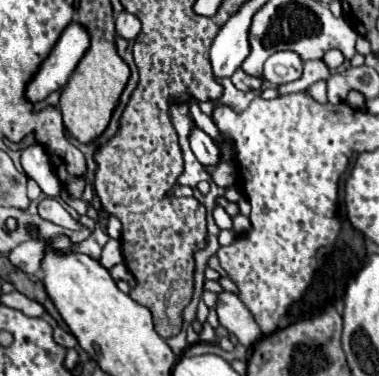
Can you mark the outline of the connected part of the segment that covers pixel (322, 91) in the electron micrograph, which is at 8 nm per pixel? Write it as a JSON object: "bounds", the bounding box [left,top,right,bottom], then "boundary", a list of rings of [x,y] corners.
{"bounds":[306,81,326,103],"boundary":[[[318,81],[314,85],[310,85],[306,89],[308,95],[312,95],[312,99],[316,99],[318,103],[326,103],[326,81]]]}

